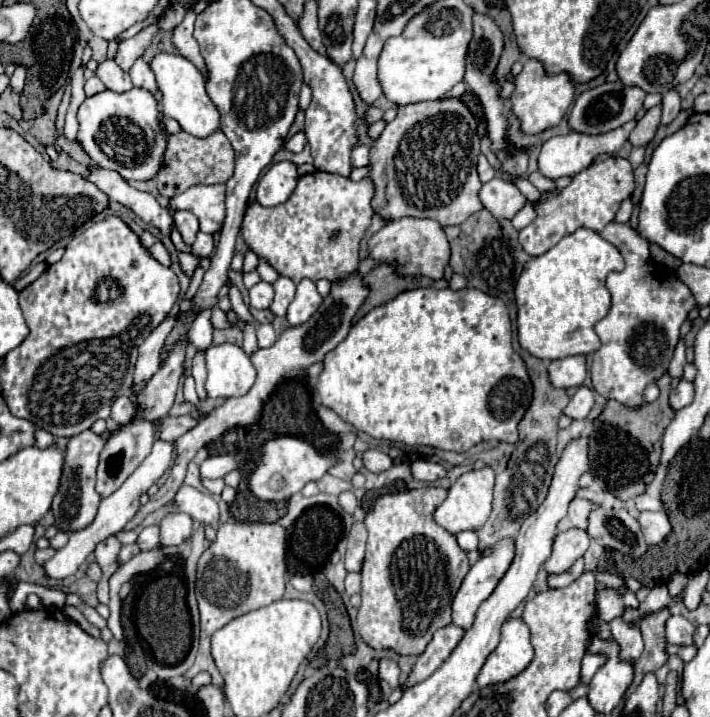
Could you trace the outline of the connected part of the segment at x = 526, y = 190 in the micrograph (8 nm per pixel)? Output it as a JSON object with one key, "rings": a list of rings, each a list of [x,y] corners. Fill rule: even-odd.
{"rings":[[[517,178],[515,184],[519,186],[519,190],[521,190],[521,192],[531,200],[531,202],[537,202],[537,200],[543,196],[543,192],[537,190],[537,188],[527,180],[527,178]]]}

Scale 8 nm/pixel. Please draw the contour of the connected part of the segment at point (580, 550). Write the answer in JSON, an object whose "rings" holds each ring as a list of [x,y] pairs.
{"rings":[[[573,528],[567,532],[559,532],[553,542],[553,554],[545,562],[547,574],[563,574],[573,566],[577,558],[585,554],[587,548],[589,548],[589,536],[585,530]]]}

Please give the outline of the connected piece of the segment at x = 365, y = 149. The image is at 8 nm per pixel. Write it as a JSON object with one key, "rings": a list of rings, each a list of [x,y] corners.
{"rings":[[[357,146],[351,152],[351,166],[353,168],[361,168],[369,164],[369,146]]]}

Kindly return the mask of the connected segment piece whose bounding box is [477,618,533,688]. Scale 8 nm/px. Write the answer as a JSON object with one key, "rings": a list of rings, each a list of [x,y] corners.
{"rings":[[[509,618],[503,628],[501,628],[501,642],[499,646],[489,654],[485,666],[481,668],[477,676],[479,688],[489,686],[489,684],[499,684],[507,682],[507,678],[515,678],[515,674],[521,674],[533,660],[533,646],[529,642],[529,628],[521,618]]]}

